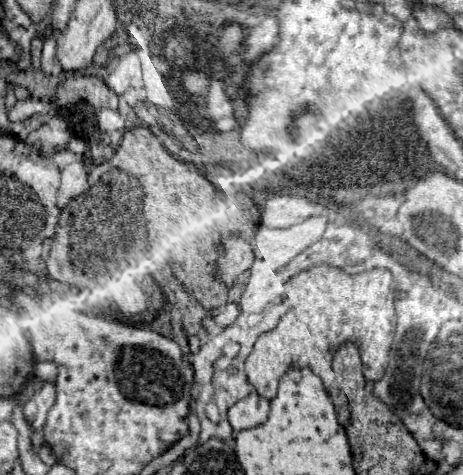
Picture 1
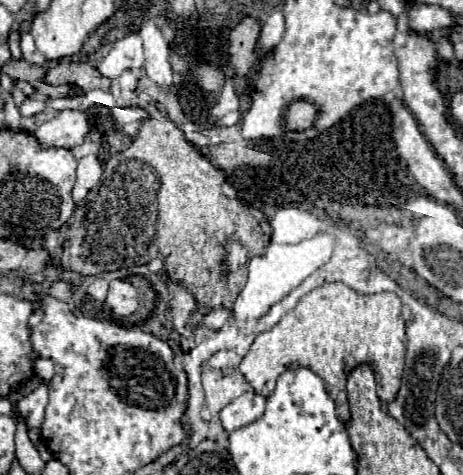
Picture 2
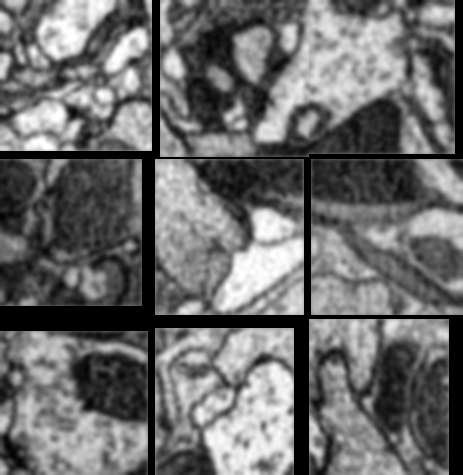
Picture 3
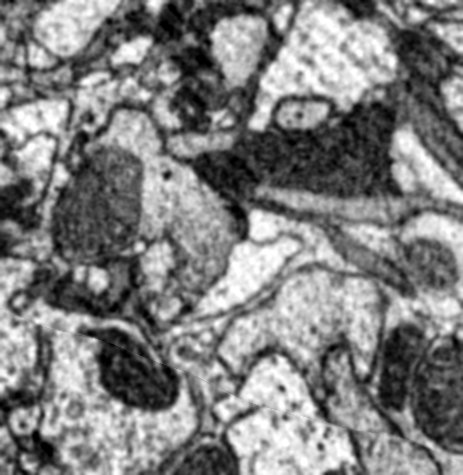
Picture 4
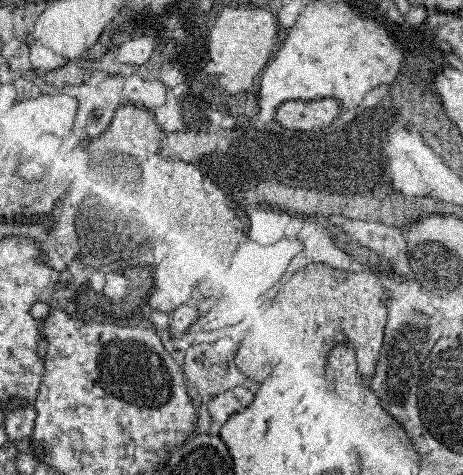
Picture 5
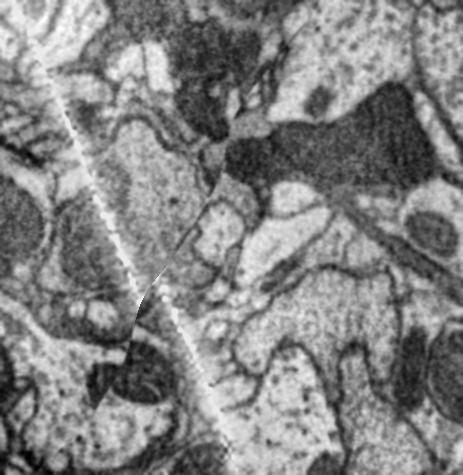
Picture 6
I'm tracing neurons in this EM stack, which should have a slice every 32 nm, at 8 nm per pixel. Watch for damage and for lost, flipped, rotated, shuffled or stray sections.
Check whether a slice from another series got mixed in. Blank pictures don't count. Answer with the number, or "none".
none

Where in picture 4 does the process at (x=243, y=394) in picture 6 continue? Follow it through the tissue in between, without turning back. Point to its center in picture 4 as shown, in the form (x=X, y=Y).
(x=234, y=406)

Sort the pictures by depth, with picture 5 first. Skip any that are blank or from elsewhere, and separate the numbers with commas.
5, 4, 3, 2, 1, 6

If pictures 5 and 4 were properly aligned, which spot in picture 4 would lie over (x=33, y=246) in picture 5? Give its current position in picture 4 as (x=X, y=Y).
(x=15, y=236)

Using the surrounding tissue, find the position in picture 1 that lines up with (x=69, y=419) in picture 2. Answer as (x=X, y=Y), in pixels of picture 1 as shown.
(x=73, y=423)

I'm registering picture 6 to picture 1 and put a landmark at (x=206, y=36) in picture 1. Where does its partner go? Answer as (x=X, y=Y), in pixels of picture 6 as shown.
(x=230, y=41)

